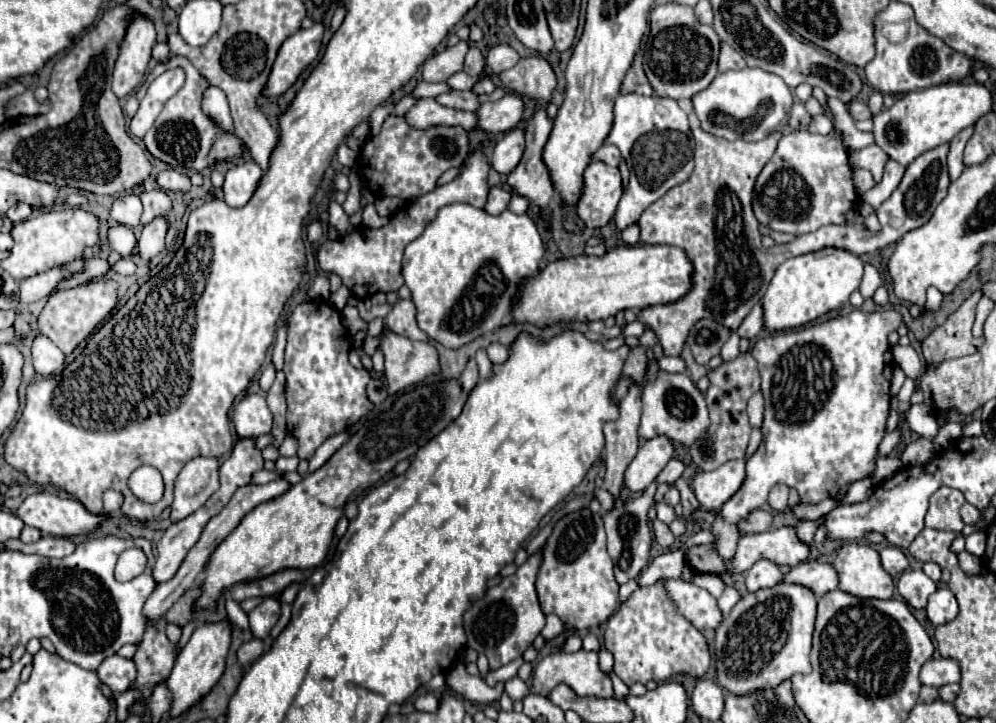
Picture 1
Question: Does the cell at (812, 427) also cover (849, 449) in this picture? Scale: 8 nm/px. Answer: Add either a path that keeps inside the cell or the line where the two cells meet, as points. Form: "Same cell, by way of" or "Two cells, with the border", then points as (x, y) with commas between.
Same cell, by way of (840, 439)

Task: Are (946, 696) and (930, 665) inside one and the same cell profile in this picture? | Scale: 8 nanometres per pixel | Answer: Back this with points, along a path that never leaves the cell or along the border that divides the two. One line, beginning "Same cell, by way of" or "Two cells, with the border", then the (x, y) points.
Two cells, with the border (938, 689), (941, 688), (941, 686), (945, 686), (945, 684), (960, 683)

